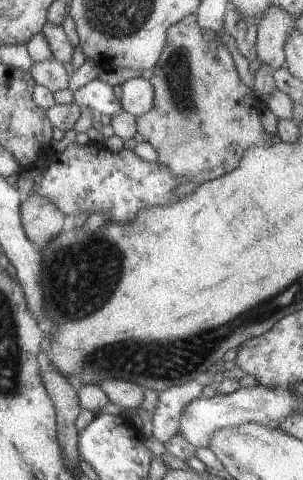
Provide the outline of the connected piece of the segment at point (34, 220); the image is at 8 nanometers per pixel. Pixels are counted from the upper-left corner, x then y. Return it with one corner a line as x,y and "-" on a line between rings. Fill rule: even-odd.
31,192
21,204
23,229
27,237
42,249
64,232
66,215
50,200

